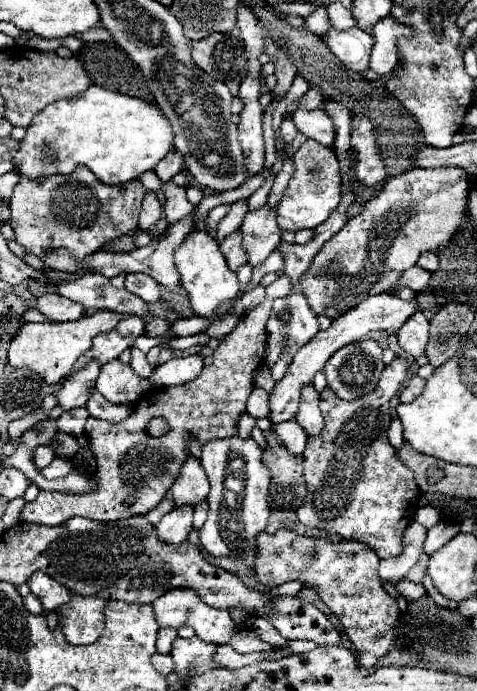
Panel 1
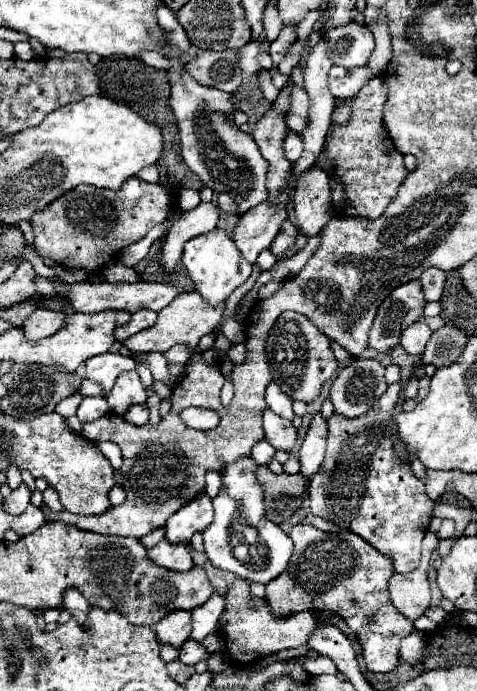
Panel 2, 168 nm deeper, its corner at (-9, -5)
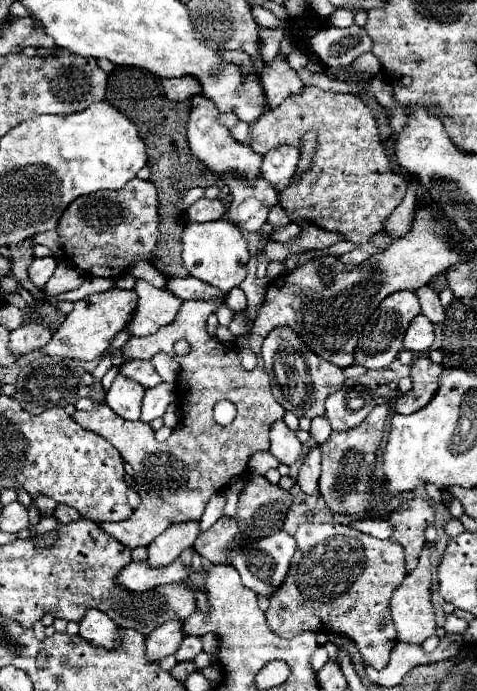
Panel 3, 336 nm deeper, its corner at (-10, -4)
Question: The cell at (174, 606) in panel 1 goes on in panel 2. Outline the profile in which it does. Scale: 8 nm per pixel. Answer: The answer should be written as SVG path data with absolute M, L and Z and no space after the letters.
M174 610L174 614L166 614L154 632L162 644L172 644L180 648L192 634L192 612L190 610Z

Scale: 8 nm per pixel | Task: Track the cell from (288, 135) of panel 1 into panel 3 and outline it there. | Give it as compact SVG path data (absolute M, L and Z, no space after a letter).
M283 145L283 147L275 147L269 153L263 155L263 163L261 163L261 175L277 189L285 189L291 181L291 177L295 175L299 163L299 149Z

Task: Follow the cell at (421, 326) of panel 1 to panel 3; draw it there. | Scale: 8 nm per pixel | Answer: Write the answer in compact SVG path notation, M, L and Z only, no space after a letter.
M417 315L417 317L411 321L411 325L409 325L407 333L405 333L403 345L405 345L405 349L409 349L409 351L419 351L419 353L423 353L423 351L427 351L427 349L431 347L433 339L435 339L433 323L431 323L425 315Z

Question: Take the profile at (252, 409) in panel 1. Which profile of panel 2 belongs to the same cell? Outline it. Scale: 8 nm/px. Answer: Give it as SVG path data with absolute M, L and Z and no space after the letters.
M266 408L262 416L264 416L264 434L272 442L272 446L276 450L290 452L296 442L296 428L294 428L292 420L278 416L270 408Z

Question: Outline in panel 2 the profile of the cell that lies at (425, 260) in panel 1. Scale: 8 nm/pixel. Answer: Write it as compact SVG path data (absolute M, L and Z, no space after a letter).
M430 268L430 270L422 272L420 282L422 282L422 290L424 290L424 296L426 296L426 302L440 300L442 288L444 288L444 280L446 280L446 272L442 272L438 268Z

